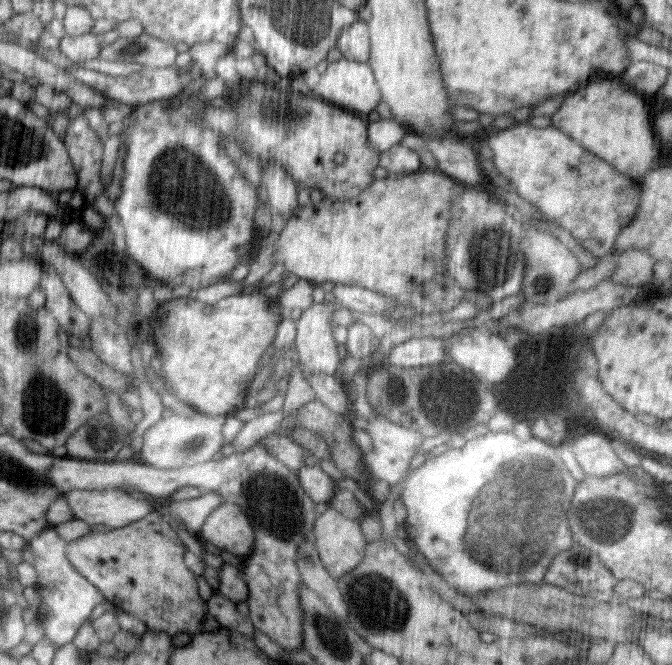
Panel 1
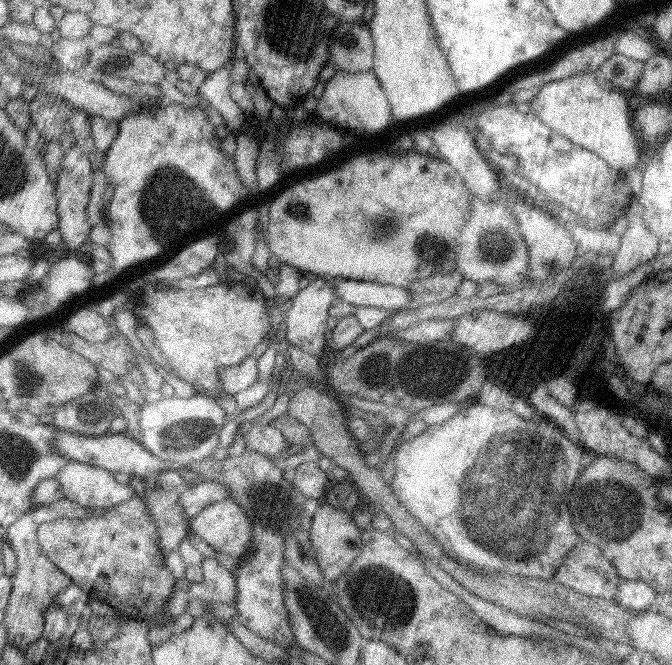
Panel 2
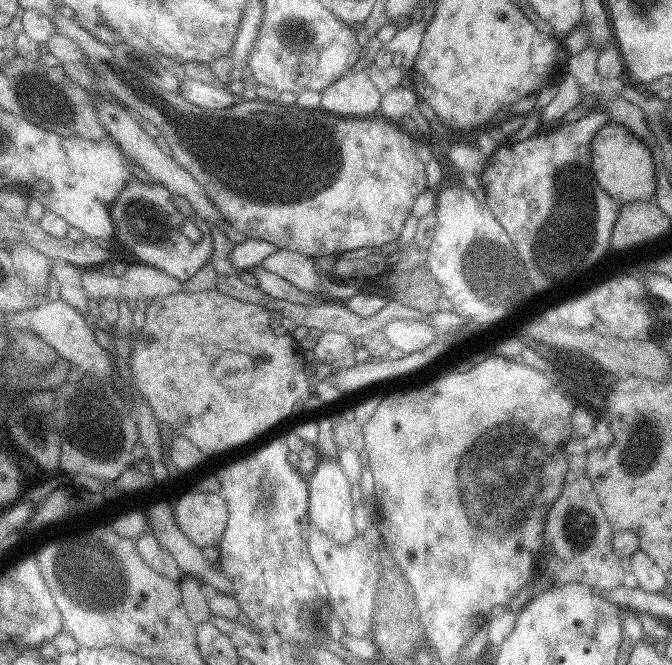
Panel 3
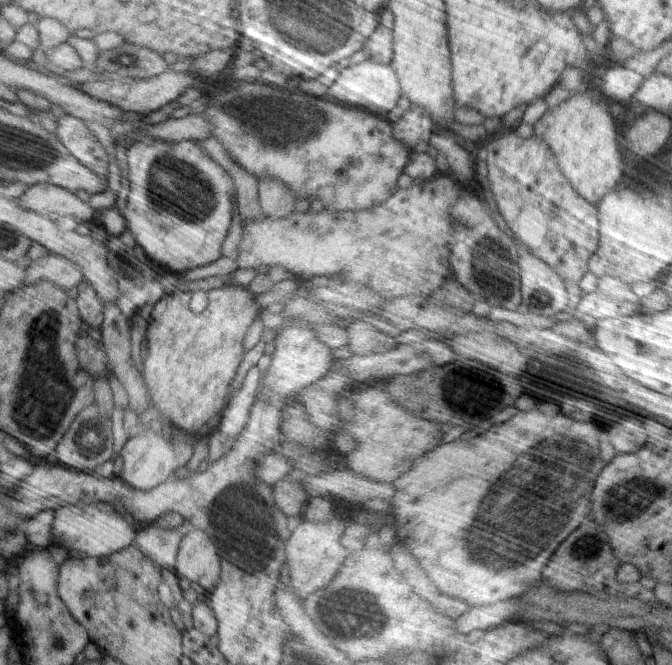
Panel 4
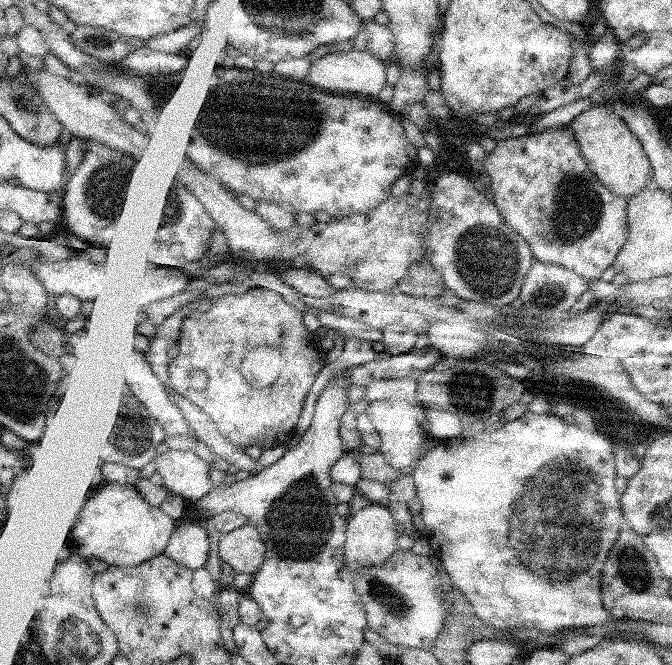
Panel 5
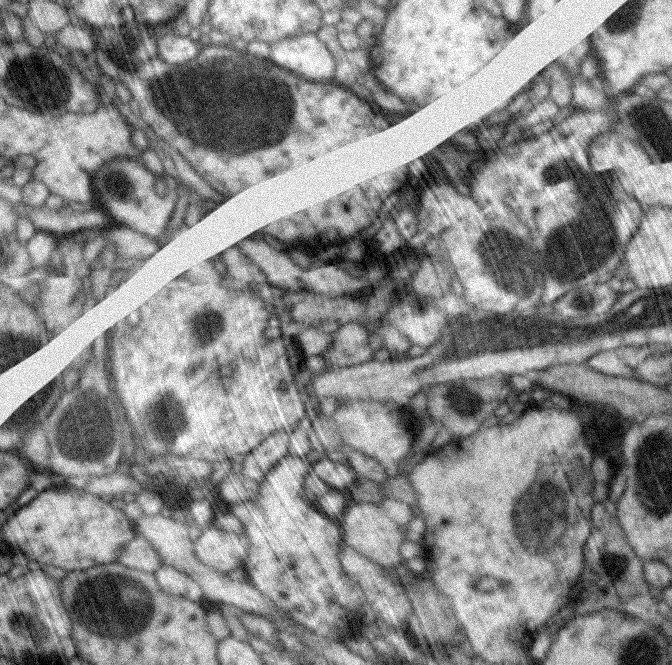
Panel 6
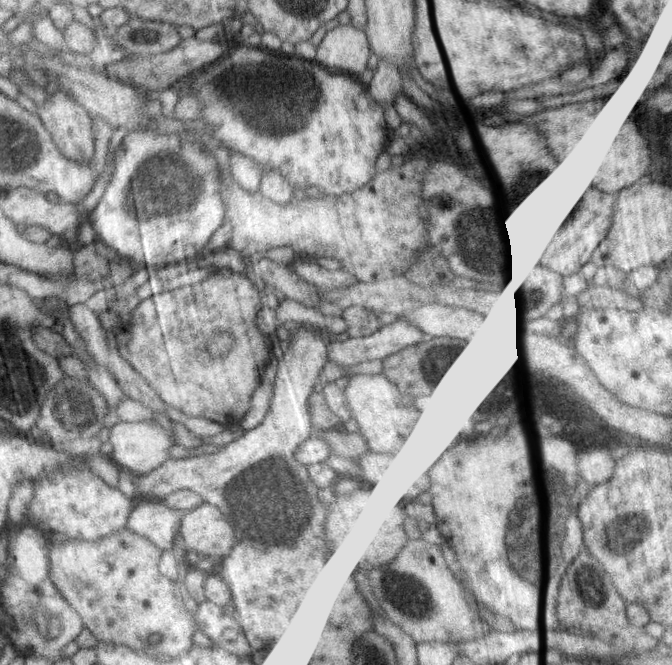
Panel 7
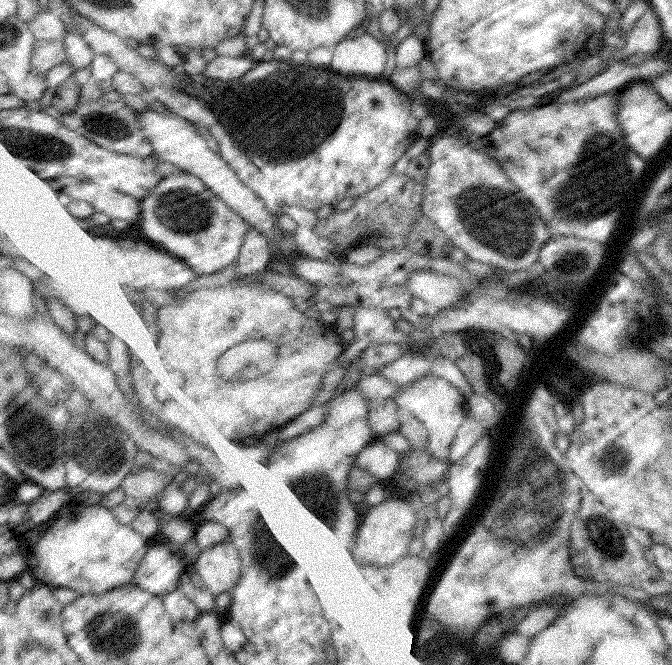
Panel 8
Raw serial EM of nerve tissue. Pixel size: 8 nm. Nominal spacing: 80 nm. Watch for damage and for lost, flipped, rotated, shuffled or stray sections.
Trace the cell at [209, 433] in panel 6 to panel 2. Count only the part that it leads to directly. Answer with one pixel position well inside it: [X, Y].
[198, 330]

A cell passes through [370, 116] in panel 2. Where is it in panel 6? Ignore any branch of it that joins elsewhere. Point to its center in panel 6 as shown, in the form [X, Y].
[306, 56]

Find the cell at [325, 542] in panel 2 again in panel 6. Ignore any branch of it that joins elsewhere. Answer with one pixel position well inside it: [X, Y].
[369, 532]

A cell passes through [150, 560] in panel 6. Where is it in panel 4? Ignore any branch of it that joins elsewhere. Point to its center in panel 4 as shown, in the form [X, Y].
[161, 548]

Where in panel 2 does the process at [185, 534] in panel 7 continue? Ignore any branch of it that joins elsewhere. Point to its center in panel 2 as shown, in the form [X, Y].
[225, 527]

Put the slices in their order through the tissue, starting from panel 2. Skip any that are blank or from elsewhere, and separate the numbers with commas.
2, 1, 4, 7, 5, 8, 3, 6

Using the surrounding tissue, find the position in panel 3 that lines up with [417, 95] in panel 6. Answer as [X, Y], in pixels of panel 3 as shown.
[455, 111]

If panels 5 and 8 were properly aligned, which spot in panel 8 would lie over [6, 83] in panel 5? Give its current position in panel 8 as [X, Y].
[93, 113]

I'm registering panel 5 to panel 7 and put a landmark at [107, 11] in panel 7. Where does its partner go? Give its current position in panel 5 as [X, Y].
[56, 11]

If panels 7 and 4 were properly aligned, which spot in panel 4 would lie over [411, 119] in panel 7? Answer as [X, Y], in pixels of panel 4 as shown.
[437, 144]

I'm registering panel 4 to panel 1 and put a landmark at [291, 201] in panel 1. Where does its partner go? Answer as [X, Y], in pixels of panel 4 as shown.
[286, 197]

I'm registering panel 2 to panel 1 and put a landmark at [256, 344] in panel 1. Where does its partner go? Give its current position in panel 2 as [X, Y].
[244, 336]

